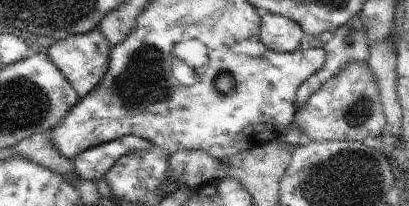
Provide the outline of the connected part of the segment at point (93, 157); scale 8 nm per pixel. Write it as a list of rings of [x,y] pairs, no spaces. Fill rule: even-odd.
[[[124,136],[120,139],[94,146],[93,148],[87,149],[84,153],[81,153],[78,157],[73,158],[71,161],[74,162],[76,171],[81,175],[82,178],[90,181],[95,181],[98,176],[104,176],[105,173],[110,171],[110,168],[120,157],[135,151],[150,151],[154,147],[151,141],[138,136]]]

